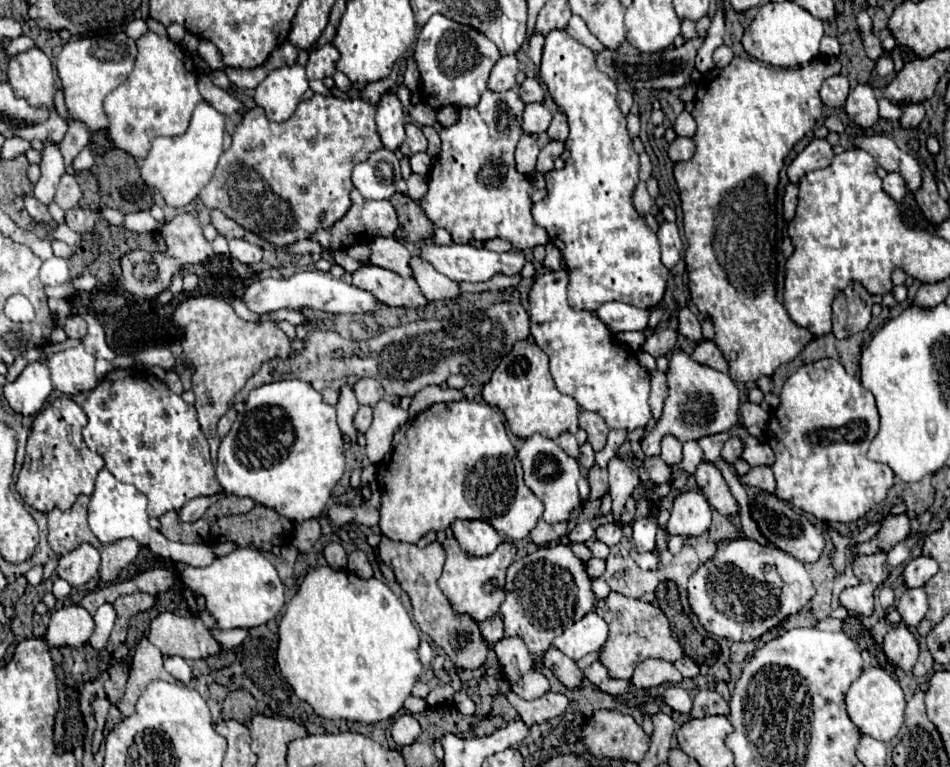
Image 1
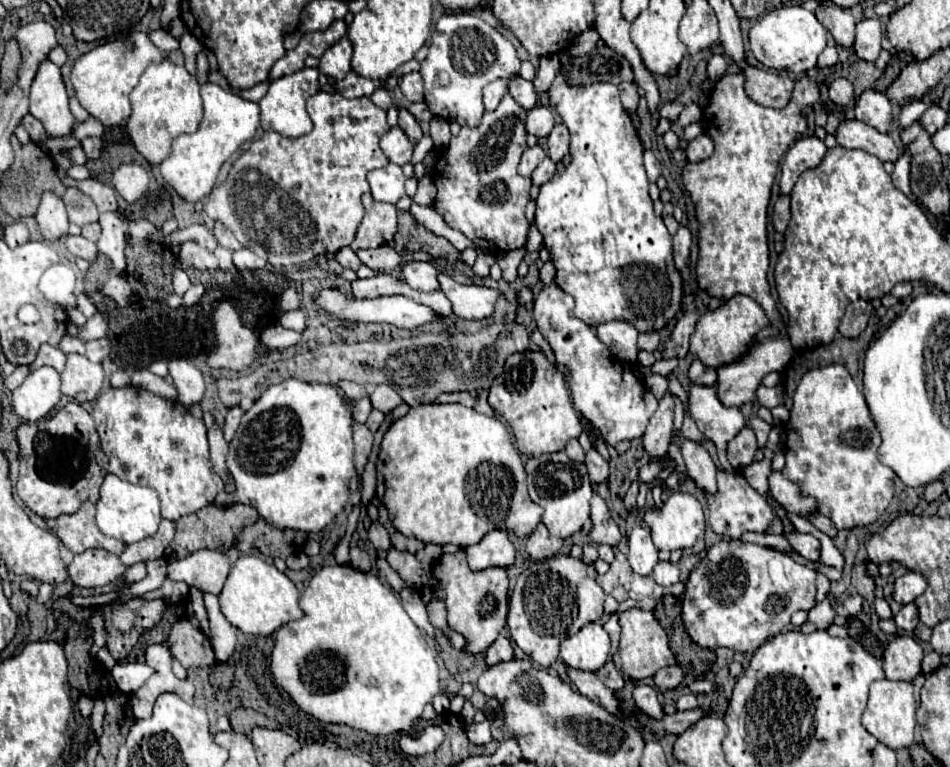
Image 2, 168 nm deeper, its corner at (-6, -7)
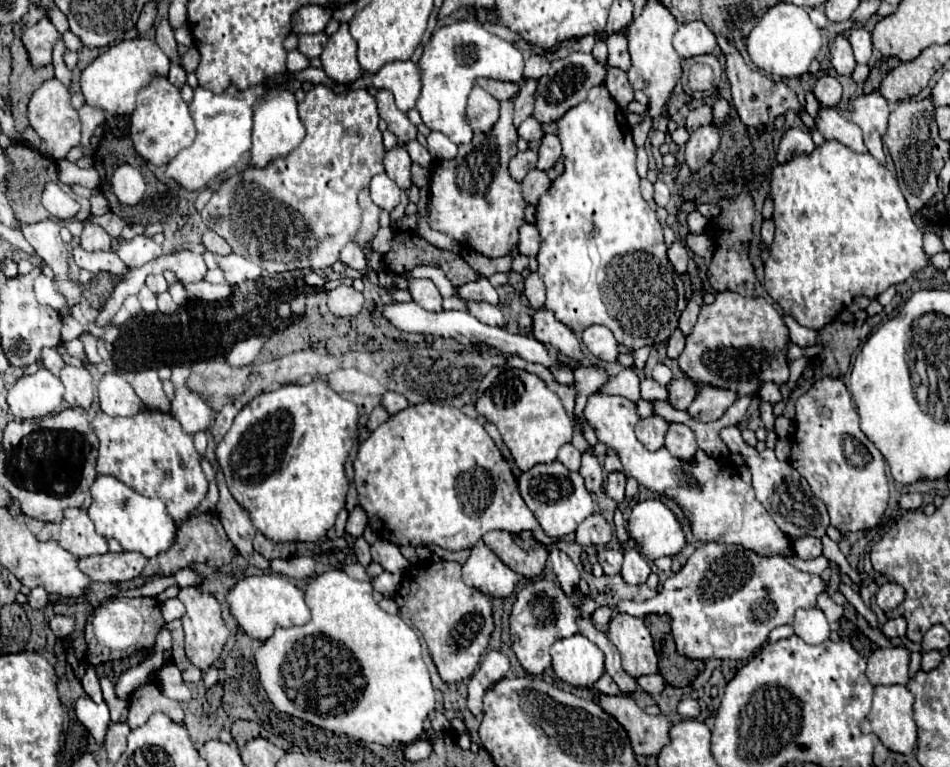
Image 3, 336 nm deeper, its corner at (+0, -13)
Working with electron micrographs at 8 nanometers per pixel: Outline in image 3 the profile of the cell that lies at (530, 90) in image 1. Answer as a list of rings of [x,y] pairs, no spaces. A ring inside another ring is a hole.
[[[475,79],[475,85],[479,85],[481,89],[485,89],[487,93],[491,93],[495,99],[499,101],[505,101],[513,95],[517,95],[519,91],[519,85],[517,83],[507,83],[507,81],[495,81],[495,79]]]

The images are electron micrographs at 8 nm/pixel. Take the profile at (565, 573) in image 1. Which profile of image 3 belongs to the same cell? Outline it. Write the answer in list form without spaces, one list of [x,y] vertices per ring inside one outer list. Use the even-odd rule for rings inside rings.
[[[537,579],[535,583],[529,583],[525,589],[517,593],[517,601],[513,605],[511,613],[511,639],[513,639],[513,651],[521,663],[521,667],[529,675],[541,675],[547,667],[551,667],[551,655],[549,649],[555,641],[571,637],[579,631],[577,617],[591,617],[591,613],[597,609],[597,603],[591,597],[583,597],[579,591],[575,591],[573,597],[565,595],[561,587],[547,579]]]

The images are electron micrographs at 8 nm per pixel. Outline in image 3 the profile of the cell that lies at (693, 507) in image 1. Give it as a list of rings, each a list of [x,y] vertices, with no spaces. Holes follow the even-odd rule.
[[[657,499],[639,501],[631,507],[627,533],[649,561],[663,555],[677,555],[685,547],[685,535],[679,521]]]

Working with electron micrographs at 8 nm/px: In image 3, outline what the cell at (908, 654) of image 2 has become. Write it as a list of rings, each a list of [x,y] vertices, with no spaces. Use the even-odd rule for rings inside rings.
[[[905,647],[877,649],[867,659],[867,679],[871,685],[905,685],[909,681],[909,651]]]

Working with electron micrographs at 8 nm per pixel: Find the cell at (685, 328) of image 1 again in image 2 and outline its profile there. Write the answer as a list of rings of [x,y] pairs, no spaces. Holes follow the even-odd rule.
[[[737,295],[729,301],[725,301],[717,311],[707,311],[697,321],[695,333],[691,335],[689,351],[693,355],[697,355],[707,367],[721,367],[721,365],[731,363],[737,357],[741,357],[747,351],[753,335],[767,325],[769,325],[769,321],[767,321],[763,309],[751,297]]]

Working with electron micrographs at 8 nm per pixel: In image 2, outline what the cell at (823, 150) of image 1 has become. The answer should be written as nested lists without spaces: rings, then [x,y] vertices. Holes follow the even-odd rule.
[[[803,137],[799,139],[785,155],[785,163],[783,163],[783,173],[781,173],[781,193],[791,193],[795,181],[799,179],[799,175],[807,169],[813,169],[821,163],[821,159],[825,157],[827,147],[823,141],[819,141],[817,137]]]

